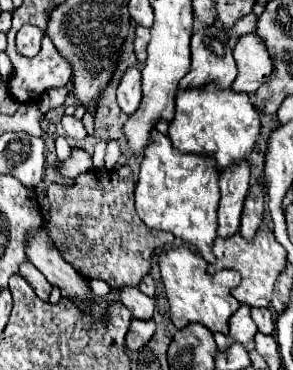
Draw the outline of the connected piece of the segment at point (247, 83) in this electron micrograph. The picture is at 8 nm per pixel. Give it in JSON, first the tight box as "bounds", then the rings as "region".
{"bounds":[233,32,273,94],"region":[[[257,32],[245,34],[237,40],[233,50],[235,62],[237,62],[237,78],[233,82],[233,90],[251,94],[255,92],[265,80],[269,80],[273,64],[267,52],[265,42],[257,36]]]}

